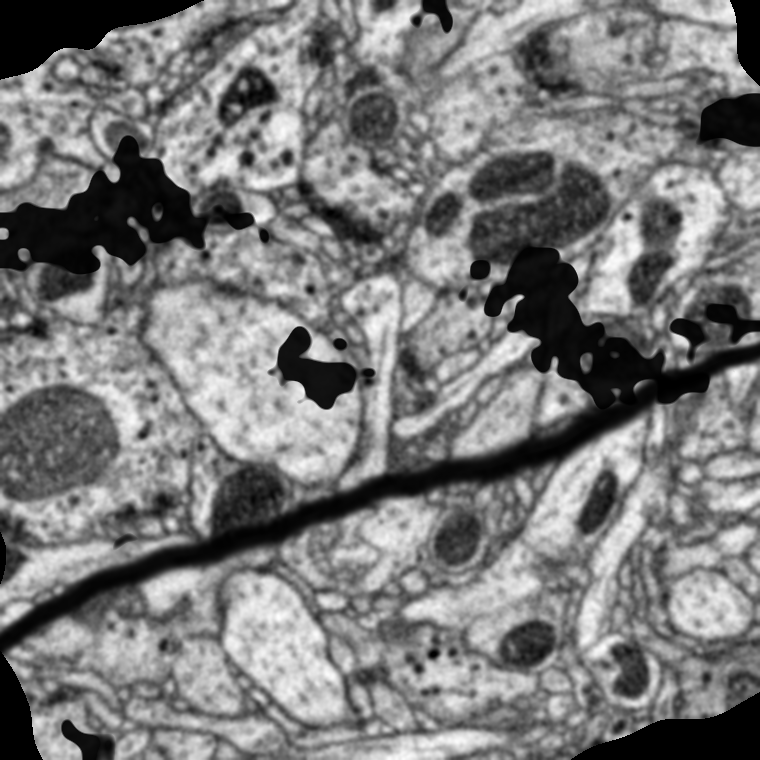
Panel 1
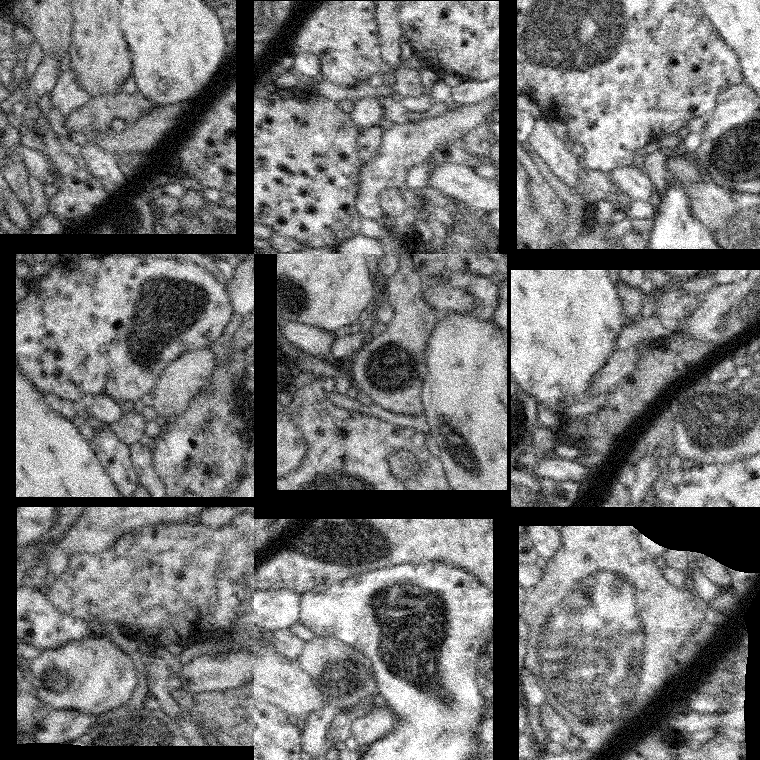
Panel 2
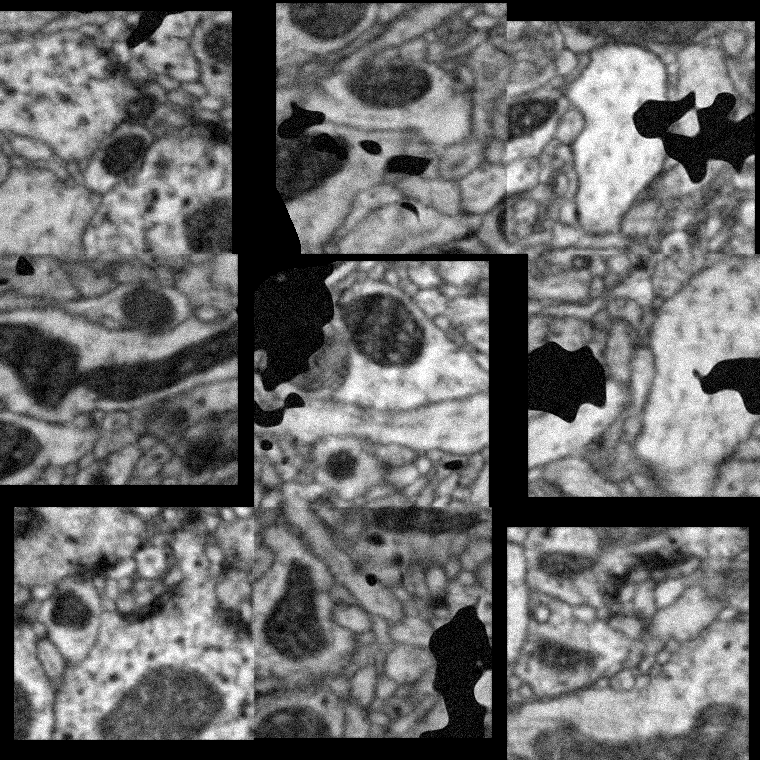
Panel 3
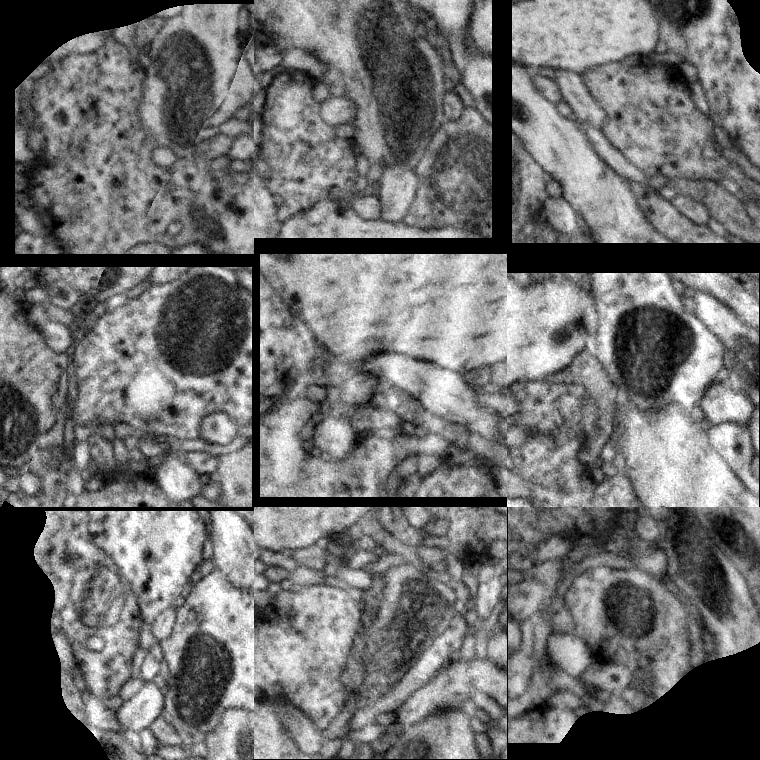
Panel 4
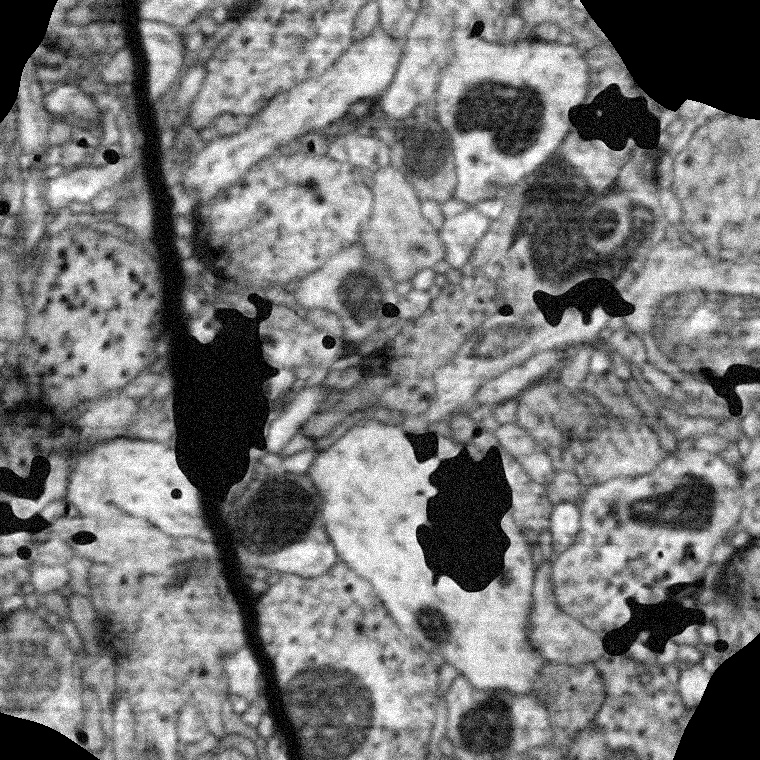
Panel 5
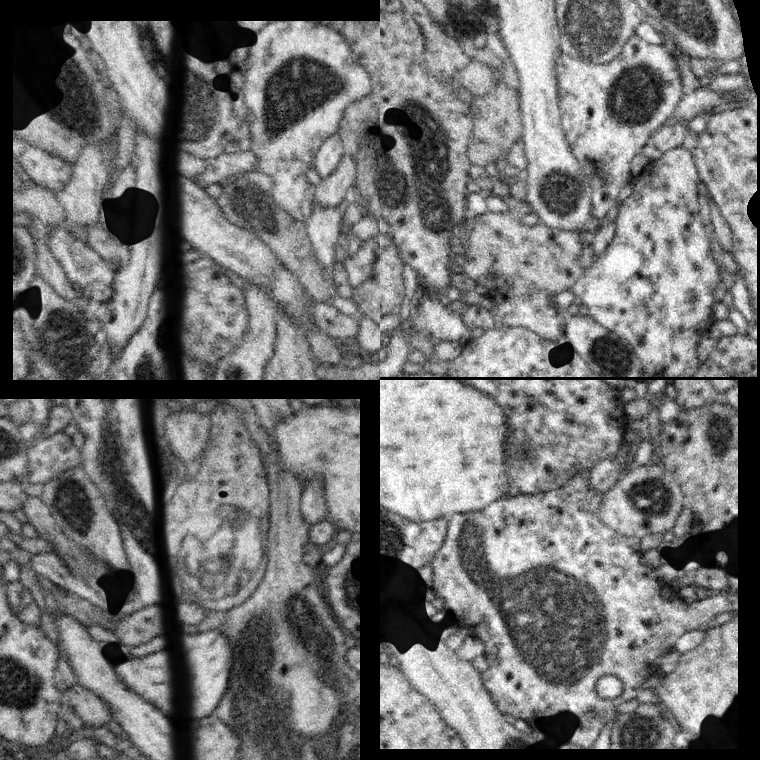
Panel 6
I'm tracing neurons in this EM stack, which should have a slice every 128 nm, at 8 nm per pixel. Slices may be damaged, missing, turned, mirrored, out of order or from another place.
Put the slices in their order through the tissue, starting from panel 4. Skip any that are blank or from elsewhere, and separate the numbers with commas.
4, 3, 6, 1, 5, 2

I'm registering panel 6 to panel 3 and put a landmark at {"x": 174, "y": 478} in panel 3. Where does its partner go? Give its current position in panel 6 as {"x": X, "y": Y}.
{"x": 15, "y": 526}

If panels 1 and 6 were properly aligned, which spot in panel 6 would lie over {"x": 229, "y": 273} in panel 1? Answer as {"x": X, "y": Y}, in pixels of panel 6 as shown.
{"x": 545, "y": 390}

